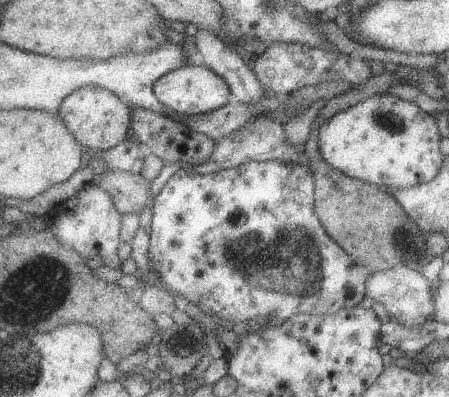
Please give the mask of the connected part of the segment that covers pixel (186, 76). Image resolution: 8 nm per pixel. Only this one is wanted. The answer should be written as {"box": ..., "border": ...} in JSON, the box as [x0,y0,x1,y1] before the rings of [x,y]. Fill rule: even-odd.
{"box":[153,64,233,116],"border":[[[188,64],[163,76],[156,83],[153,96],[160,99],[161,104],[166,105],[168,110],[186,116],[217,111],[229,105],[233,100],[228,83],[220,75],[206,66],[194,67],[194,65]]]}

